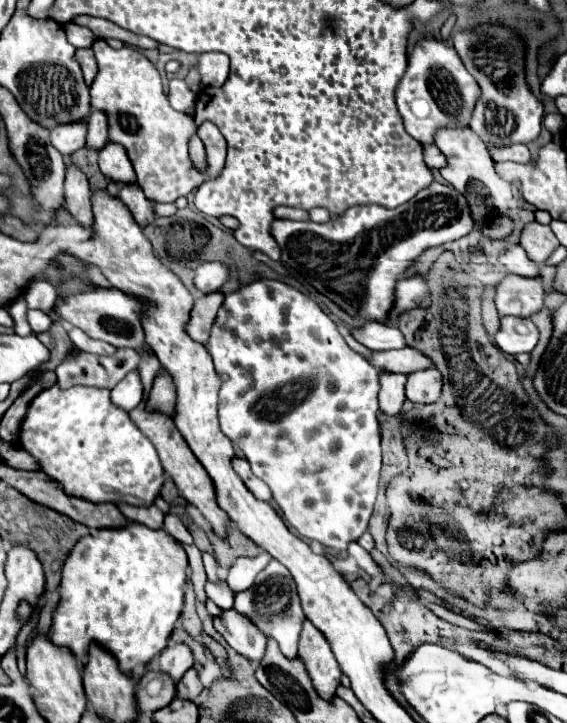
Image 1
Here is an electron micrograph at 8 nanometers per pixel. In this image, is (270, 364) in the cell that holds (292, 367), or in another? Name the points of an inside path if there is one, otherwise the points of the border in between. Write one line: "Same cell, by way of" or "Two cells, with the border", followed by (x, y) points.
Same cell, by way of (280, 365)

